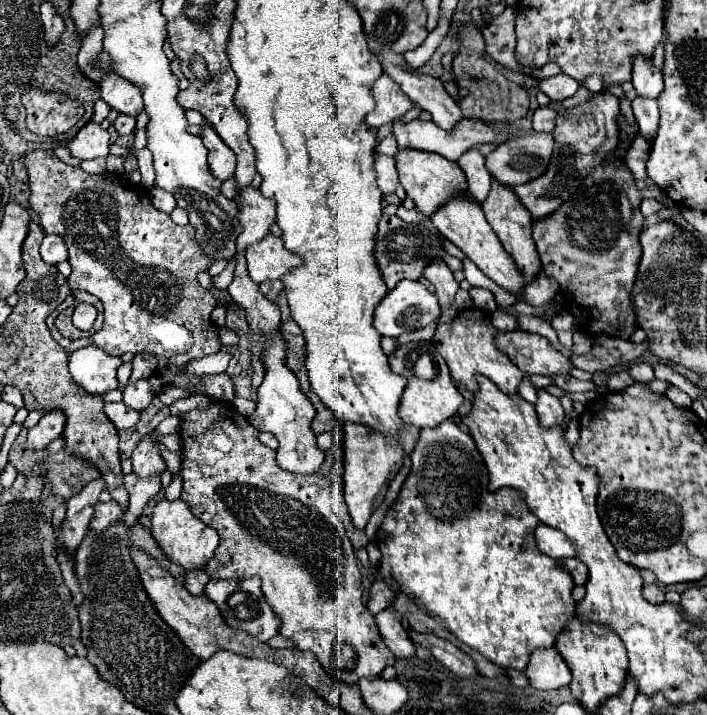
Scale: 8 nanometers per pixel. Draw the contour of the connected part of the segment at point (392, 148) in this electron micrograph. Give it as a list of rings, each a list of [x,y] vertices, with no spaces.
[[[392,134],[386,136],[386,138],[382,140],[382,144],[376,146],[376,152],[380,152],[380,154],[388,154],[388,156],[394,156],[396,150],[398,150],[398,146],[396,146],[396,138],[392,138]]]

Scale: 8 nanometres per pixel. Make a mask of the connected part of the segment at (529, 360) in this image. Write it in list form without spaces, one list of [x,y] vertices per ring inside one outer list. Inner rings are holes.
[[[526,330],[496,332],[496,346],[524,372],[524,374],[568,374],[572,368],[570,360],[554,350],[550,342]]]

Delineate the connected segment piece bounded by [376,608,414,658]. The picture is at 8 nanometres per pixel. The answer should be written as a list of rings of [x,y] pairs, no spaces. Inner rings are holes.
[[[386,608],[380,614],[376,614],[376,626],[380,630],[380,636],[384,638],[384,644],[402,658],[408,658],[414,654],[414,646],[406,634],[406,630],[400,624],[400,616],[396,610]]]

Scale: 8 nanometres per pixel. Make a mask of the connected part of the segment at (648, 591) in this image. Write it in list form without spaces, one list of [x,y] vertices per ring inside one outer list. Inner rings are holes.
[[[656,584],[644,586],[644,598],[646,598],[648,602],[652,602],[652,604],[662,604],[662,602],[664,602],[664,592],[662,592]]]

